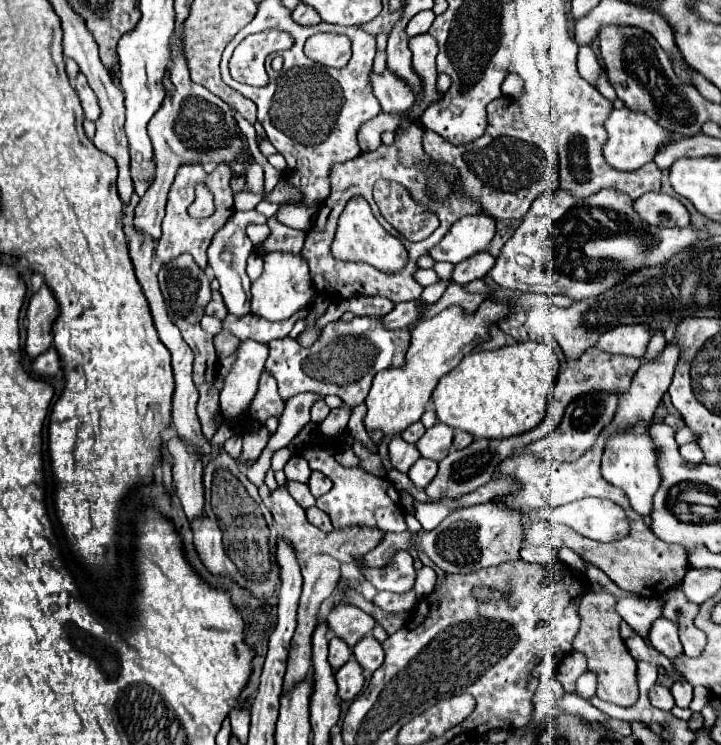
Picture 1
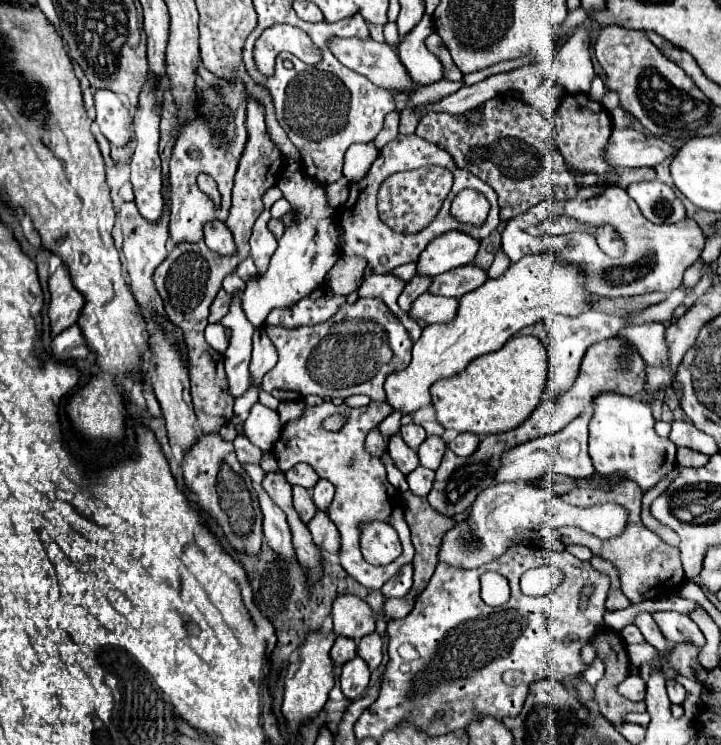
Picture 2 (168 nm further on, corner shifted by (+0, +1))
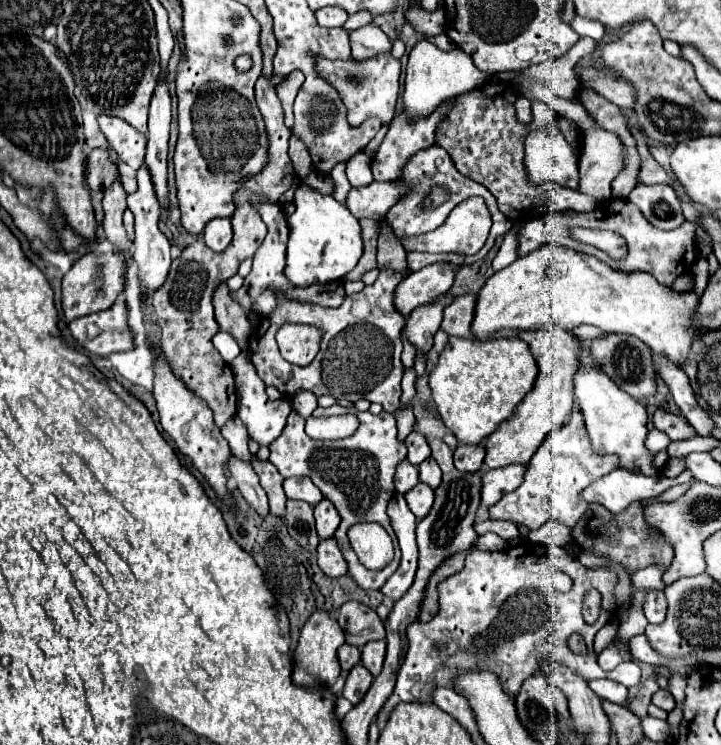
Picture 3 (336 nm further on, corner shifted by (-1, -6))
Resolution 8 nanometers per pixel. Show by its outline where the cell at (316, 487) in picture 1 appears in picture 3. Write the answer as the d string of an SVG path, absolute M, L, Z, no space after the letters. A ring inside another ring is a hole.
M322 499L314 507L314 517L316 517L316 529L318 529L320 539L332 539L340 523L340 515L336 513L334 505L328 499Z

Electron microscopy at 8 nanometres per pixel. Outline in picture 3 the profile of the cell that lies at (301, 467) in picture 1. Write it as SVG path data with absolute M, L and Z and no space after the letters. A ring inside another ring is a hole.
M290 477L284 481L284 493L288 499L306 501L308 505L318 505L322 501L320 489L310 481L310 477Z

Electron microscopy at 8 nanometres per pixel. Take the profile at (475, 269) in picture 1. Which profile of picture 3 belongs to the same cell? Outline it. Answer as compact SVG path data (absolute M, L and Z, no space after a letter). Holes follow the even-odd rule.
M444 295L436 303L416 309L406 321L406 329L404 329L406 339L416 347L416 353L424 355L424 359L428 359L428 353L434 345L434 333L438 331L442 321L442 309L450 301L452 297Z

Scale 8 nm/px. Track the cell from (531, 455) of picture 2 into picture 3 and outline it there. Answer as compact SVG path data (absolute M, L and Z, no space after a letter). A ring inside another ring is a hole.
M508 465L504 469L488 469L482 473L482 489L480 489L480 507L490 509L490 505L498 503L502 495L520 487L526 467Z

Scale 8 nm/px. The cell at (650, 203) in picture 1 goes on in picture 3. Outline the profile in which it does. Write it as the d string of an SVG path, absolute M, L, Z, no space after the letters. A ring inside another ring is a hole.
M638 183L628 195L628 201L638 205L644 217L658 229L674 229L686 221L682 215L680 201L670 185Z

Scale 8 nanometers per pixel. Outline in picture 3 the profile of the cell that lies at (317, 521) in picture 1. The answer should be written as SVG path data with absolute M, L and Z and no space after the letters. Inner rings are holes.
M334 539L320 541L316 551L318 551L318 565L328 577L342 577L348 573L348 565Z

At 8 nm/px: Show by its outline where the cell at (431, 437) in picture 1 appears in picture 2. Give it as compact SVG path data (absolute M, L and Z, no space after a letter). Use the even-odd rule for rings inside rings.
M427 436L425 442L417 450L421 466L437 470L439 464L441 464L441 458L445 454L445 450L447 450L447 444L445 444L443 436Z

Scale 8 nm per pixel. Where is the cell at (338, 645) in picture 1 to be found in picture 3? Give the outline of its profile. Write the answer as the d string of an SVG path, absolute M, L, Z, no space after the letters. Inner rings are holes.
M344 643L344 645L338 649L338 659L340 659L340 667L342 667L342 671L348 673L354 665L360 663L360 649L356 649L354 645Z

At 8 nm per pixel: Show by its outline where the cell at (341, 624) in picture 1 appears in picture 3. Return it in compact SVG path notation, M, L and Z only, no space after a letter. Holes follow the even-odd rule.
M348 601L338 609L338 623L346 635L346 643L362 649L368 641L384 639L384 621L364 603Z

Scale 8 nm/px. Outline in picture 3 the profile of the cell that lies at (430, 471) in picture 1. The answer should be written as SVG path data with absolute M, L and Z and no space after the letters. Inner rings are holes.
M418 483L414 489L410 489L406 493L406 503L408 503L410 511L418 519L422 519L422 517L426 517L430 513L432 501L434 501L434 491L428 485L424 485L424 483Z

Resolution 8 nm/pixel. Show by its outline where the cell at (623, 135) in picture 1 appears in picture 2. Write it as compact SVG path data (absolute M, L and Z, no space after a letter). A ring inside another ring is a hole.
M621 106L615 108L615 110L611 110L609 114L611 114L611 120L613 120L615 128L629 128L631 126L631 114L625 112Z

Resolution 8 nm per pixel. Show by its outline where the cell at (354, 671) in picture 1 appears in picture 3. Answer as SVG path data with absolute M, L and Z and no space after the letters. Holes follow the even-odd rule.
M358 663L354 669L350 669L342 695L344 695L352 705L360 703L362 697L366 695L366 691L370 689L370 685L372 685L372 679L374 679L374 677L370 675L370 671L368 671L362 663Z

